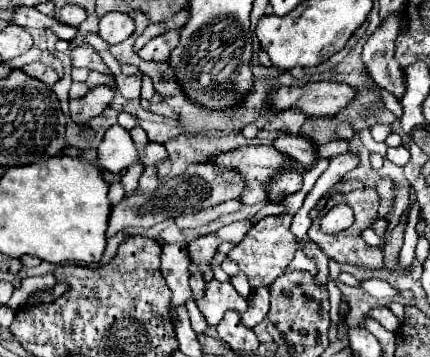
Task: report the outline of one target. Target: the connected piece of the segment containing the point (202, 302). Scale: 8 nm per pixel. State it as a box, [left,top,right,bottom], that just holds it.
[196,282,246,326]

